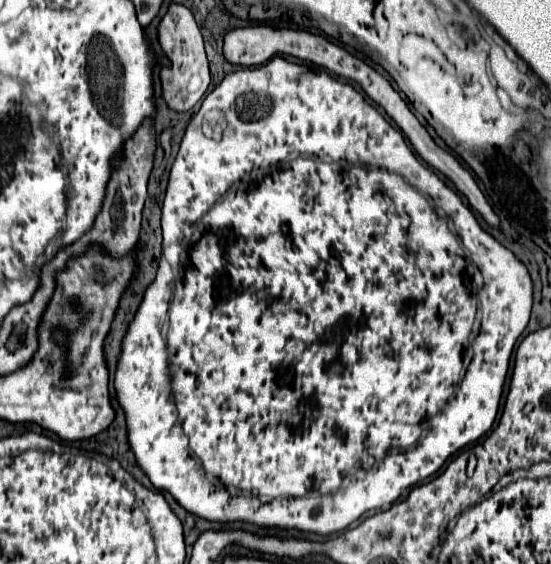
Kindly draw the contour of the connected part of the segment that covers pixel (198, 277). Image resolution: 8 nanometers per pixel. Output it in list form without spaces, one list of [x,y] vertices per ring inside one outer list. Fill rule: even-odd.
[[[273,57],[273,59],[271,59],[271,61],[269,61],[269,63],[265,63],[265,65],[261,65],[261,66],[257,66],[257,67],[246,67],[246,68],[241,68],[241,69],[239,69],[239,70],[237,70],[237,71],[235,71],[235,72],[232,72],[232,73],[229,73],[229,75],[225,75],[225,79],[223,79],[223,81],[221,81],[221,83],[219,83],[219,85],[217,85],[217,87],[215,87],[215,89],[213,89],[213,91],[211,91],[211,93],[209,93],[209,95],[207,95],[207,97],[205,97],[205,101],[203,101],[203,103],[201,103],[201,109],[199,109],[199,113],[197,113],[197,115],[195,115],[195,117],[193,117],[193,119],[191,119],[191,123],[189,123],[189,125],[187,125],[187,131],[185,131],[185,137],[183,137],[183,141],[181,141],[181,147],[179,147],[179,153],[177,153],[177,157],[175,157],[175,163],[173,163],[173,167],[171,167],[171,175],[169,175],[169,185],[167,185],[167,193],[165,193],[165,201],[163,201],[163,204],[162,204],[162,210],[161,210],[161,212],[162,212],[162,215],[161,215],[161,228],[162,228],[162,237],[163,237],[163,242],[162,242],[162,244],[163,244],[163,245],[170,245],[170,244],[181,244],[181,245],[182,245],[182,244],[187,244],[187,243],[189,243],[189,247],[187,247],[187,263],[185,263],[185,265],[183,265],[183,271],[181,271],[181,277],[179,277],[179,279],[177,279],[177,281],[175,281],[175,293],[173,293],[173,299],[171,299],[171,297],[172,297],[172,289],[171,289],[171,284],[172,284],[172,283],[174,283],[174,280],[175,280],[175,278],[174,278],[174,272],[173,272],[173,269],[172,269],[172,268],[174,268],[174,269],[176,269],[176,270],[177,270],[177,269],[178,269],[178,270],[179,270],[179,269],[180,269],[180,268],[181,268],[181,266],[180,266],[180,264],[181,264],[181,259],[180,259],[180,256],[181,256],[181,253],[182,253],[182,248],[181,248],[181,246],[180,246],[180,245],[170,245],[170,246],[167,246],[167,247],[163,247],[163,252],[162,252],[162,257],[163,257],[163,258],[165,258],[165,259],[166,259],[166,260],[167,260],[167,261],[168,261],[168,262],[169,262],[169,263],[170,263],[170,265],[171,265],[171,266],[172,266],[172,267],[167,267],[167,261],[165,261],[165,259],[161,259],[161,261],[159,261],[159,269],[157,269],[157,277],[155,277],[155,281],[153,281],[153,283],[151,283],[151,285],[149,285],[149,287],[147,287],[147,289],[145,289],[145,295],[143,295],[143,301],[141,301],[141,305],[139,305],[139,309],[137,309],[137,313],[135,313],[135,317],[133,317],[133,321],[131,321],[131,323],[129,323],[129,329],[127,329],[127,333],[125,333],[125,337],[123,337],[123,341],[121,341],[121,357],[119,357],[119,363],[117,363],[117,371],[115,371],[115,379],[113,379],[113,385],[115,385],[115,397],[117,397],[117,401],[119,401],[119,405],[121,405],[121,409],[123,409],[123,411],[125,411],[125,421],[127,421],[127,439],[129,439],[129,447],[131,447],[131,451],[133,451],[133,453],[135,453],[135,459],[137,459],[137,465],[139,465],[139,467],[141,467],[141,471],[143,471],[143,473],[145,473],[145,475],[147,475],[147,477],[149,477],[149,481],[151,481],[151,485],[153,485],[153,487],[157,487],[157,489],[165,489],[165,491],[169,491],[169,493],[171,493],[171,495],[173,495],[173,497],[175,497],[175,501],[177,501],[177,503],[179,503],[179,505],[181,505],[181,507],[183,507],[183,509],[187,509],[187,511],[189,511],[189,513],[193,513],[193,515],[197,515],[197,517],[201,517],[201,519],[207,519],[207,521],[215,521],[215,523],[233,523],[233,521],[245,521],[245,523],[257,523],[257,525],[259,525],[259,527],[263,527],[263,529],[269,529],[269,527],[275,527],[275,529],[283,529],[283,531],[287,531],[287,529],[297,529],[297,531],[301,531],[301,533],[317,533],[317,535],[331,535],[331,533],[337,533],[337,531],[343,531],[343,529],[347,529],[347,527],[349,527],[349,525],[351,525],[351,523],[353,523],[353,521],[357,521],[357,519],[359,519],[359,517],[361,517],[361,515],[363,515],[363,513],[367,513],[367,511],[373,511],[373,509],[381,509],[381,507],[385,507],[385,505],[391,505],[391,503],[393,503],[393,501],[397,501],[397,499],[399,499],[399,497],[401,497],[401,493],[403,493],[403,491],[407,491],[407,489],[409,489],[409,487],[413,487],[413,485],[417,485],[417,483],[421,483],[421,481],[425,481],[425,479],[427,479],[427,477],[431,477],[431,475],[433,475],[433,473],[437,473],[437,471],[439,471],[439,469],[441,469],[441,467],[443,467],[443,463],[445,463],[445,461],[447,461],[447,459],[449,459],[449,457],[451,457],[451,455],[453,455],[453,453],[455,453],[455,451],[459,451],[459,449],[461,449],[461,447],[465,447],[465,445],[469,445],[469,443],[475,443],[475,441],[477,441],[477,439],[479,439],[479,437],[483,437],[483,435],[485,435],[485,433],[487,433],[487,431],[489,431],[489,429],[491,429],[491,425],[493,425],[493,421],[495,421],[495,417],[497,417],[497,411],[499,411],[499,401],[501,401],[501,393],[503,393],[503,385],[505,385],[505,377],[507,377],[507,371],[509,371],[509,361],[511,361],[511,353],[513,353],[513,347],[515,347],[515,343],[517,343],[517,339],[519,339],[519,335],[521,335],[521,333],[523,333],[523,331],[525,331],[525,327],[527,327],[527,323],[529,323],[529,317],[531,317],[531,307],[533,307],[533,281],[531,281],[531,275],[529,275],[529,271],[527,271],[527,267],[525,267],[525,265],[523,265],[523,263],[521,263],[521,261],[519,261],[519,259],[517,259],[517,257],[515,257],[515,253],[513,253],[513,251],[509,251],[509,249],[507,249],[507,247],[503,247],[503,245],[501,245],[501,243],[499,243],[499,241],[497,241],[497,239],[495,239],[495,237],[493,237],[493,235],[491,235],[491,233],[487,233],[487,231],[485,231],[485,229],[483,229],[483,227],[481,227],[481,225],[479,225],[479,221],[477,221],[477,217],[475,217],[475,213],[473,213],[473,211],[471,211],[471,207],[469,207],[469,205],[465,205],[465,203],[463,203],[463,199],[461,199],[461,197],[459,197],[459,195],[457,195],[457,193],[455,193],[455,191],[453,191],[453,189],[451,189],[451,187],[447,187],[447,185],[445,185],[445,183],[443,183],[443,181],[441,181],[441,179],[439,179],[439,187],[437,187],[437,191],[435,191],[435,179],[433,179],[433,175],[435,175],[435,173],[433,173],[433,171],[431,171],[431,169],[427,169],[427,167],[425,167],[425,165],[423,165],[423,163],[421,163],[421,161],[419,161],[419,159],[417,159],[417,157],[415,157],[415,153],[413,153],[413,151],[411,151],[411,149],[409,149],[409,147],[407,147],[407,143],[405,143],[405,137],[403,137],[403,135],[401,135],[401,133],[399,133],[399,131],[397,131],[397,129],[395,129],[395,127],[391,127],[391,125],[389,125],[389,123],[387,123],[387,121],[385,121],[385,117],[383,117],[383,115],[381,115],[381,113],[379,113],[379,111],[377,111],[377,109],[375,109],[375,107],[373,107],[373,105],[369,105],[369,103],[367,103],[367,101],[365,101],[365,97],[363,97],[363,95],[361,95],[361,93],[359,93],[359,91],[355,91],[355,87],[353,87],[353,85],[349,85],[349,83],[341,83],[341,81],[337,81],[337,79],[333,79],[333,77],[331,77],[331,73],[329,73],[329,71],[325,71],[325,69],[323,69],[323,67],[317,67],[317,65],[305,65],[305,63],[291,63],[291,61],[287,61],[287,59],[283,59],[283,57]],[[213,109],[219,109],[219,111],[221,111],[221,113],[223,113],[223,115],[225,115],[225,129],[223,129],[223,135],[221,135],[221,139],[211,139],[211,137],[207,137],[207,133],[205,133],[205,131],[203,131],[203,121],[205,121],[205,117],[207,117],[207,113],[209,113],[209,111],[213,111]],[[323,155],[327,155],[327,157],[333,157],[333,161],[331,161],[331,163],[327,163],[327,161],[323,161],[323,159],[321,159],[321,157],[323,157]],[[341,159],[343,159],[343,161],[347,161],[347,163],[349,163],[349,165],[347,165],[347,167],[341,167],[341,165],[339,165],[339,163],[335,163],[335,161],[341,161]],[[247,180],[252,180],[252,181],[253,181],[253,183],[251,183],[251,185],[249,185],[249,187],[245,187],[245,186],[246,186],[246,184],[245,184],[245,183],[246,183],[246,182],[245,182],[245,181],[247,181]],[[195,221],[199,221],[199,223],[197,223],[197,229],[195,229],[195,233],[193,233],[193,237],[191,237],[191,234],[187,234],[187,230],[188,230],[188,228],[189,228],[189,227],[191,227],[191,225],[195,225]],[[475,270],[477,270],[477,271],[479,271],[479,272],[480,272],[480,273],[481,273],[481,274],[482,274],[482,277],[483,277],[483,280],[484,280],[484,283],[483,283],[483,287],[482,287],[482,288],[481,288],[481,289],[479,289],[479,290],[474,290],[474,289],[475,289],[475,283],[474,283],[474,280],[473,280],[473,274],[474,274],[474,271],[475,271]],[[169,299],[171,299],[171,305],[169,305],[169,329],[167,329],[167,353],[165,353],[165,337],[163,337],[163,335],[161,335],[161,327],[163,327],[163,323],[165,323],[165,321],[167,321],[167,303],[169,303]],[[478,311],[480,311],[480,312],[481,312],[481,316],[482,316],[482,318],[481,318],[481,324],[480,324],[480,328],[479,328],[479,335],[476,335],[476,337],[475,337],[475,338],[474,338],[474,339],[473,339],[473,337],[472,337],[472,338],[471,338],[471,337],[470,337],[470,336],[471,336],[471,327],[472,327],[472,325],[473,325],[473,322],[474,322],[474,320],[475,320],[475,317],[476,317],[476,314],[477,314],[477,312],[478,312]],[[469,347],[471,347],[471,348],[472,348],[472,351],[473,351],[473,358],[472,358],[472,360],[471,360],[471,362],[470,362],[470,363],[469,363],[469,365],[468,365],[468,367],[467,367],[467,368],[466,368],[466,370],[463,370],[463,355],[465,355],[465,350],[466,350],[466,349],[468,349],[468,348],[469,348]]]

